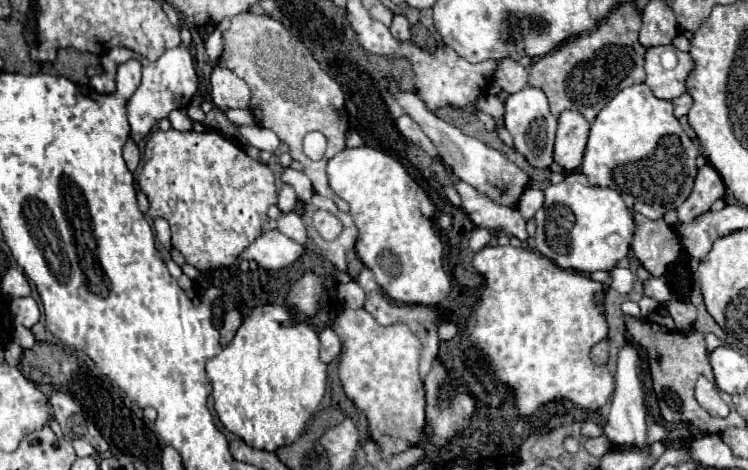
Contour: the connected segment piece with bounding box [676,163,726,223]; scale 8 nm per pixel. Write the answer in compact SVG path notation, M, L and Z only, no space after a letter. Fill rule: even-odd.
M706 163L698 171L696 185L694 185L690 197L684 201L684 205L680 205L676 209L680 223L690 223L696 217L708 213L710 211L710 205L716 199L722 199L724 193L726 193L726 187L724 187L722 177L716 173L716 169L710 163Z

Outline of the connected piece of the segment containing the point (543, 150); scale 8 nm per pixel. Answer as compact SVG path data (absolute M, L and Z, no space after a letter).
M530 85L524 87L520 93L508 95L506 99L506 129L514 139L514 149L528 161L530 167L536 169L550 169L554 163L554 137L556 137L556 117L548 109L548 101L540 89L532 89Z

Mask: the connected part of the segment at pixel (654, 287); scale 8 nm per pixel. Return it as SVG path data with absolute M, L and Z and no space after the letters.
M650 277L646 283L644 283L644 295L646 297L652 297L660 303L666 303L670 299L670 289L666 285L666 281L662 277Z

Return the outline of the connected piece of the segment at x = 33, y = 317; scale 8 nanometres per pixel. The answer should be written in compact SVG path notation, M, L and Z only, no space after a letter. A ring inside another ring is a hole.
M32 297L12 299L12 303L10 303L10 313L12 313L14 321L16 321L16 323L22 323L24 327L32 327L32 325L38 323L38 319L40 319L38 303L36 303Z

